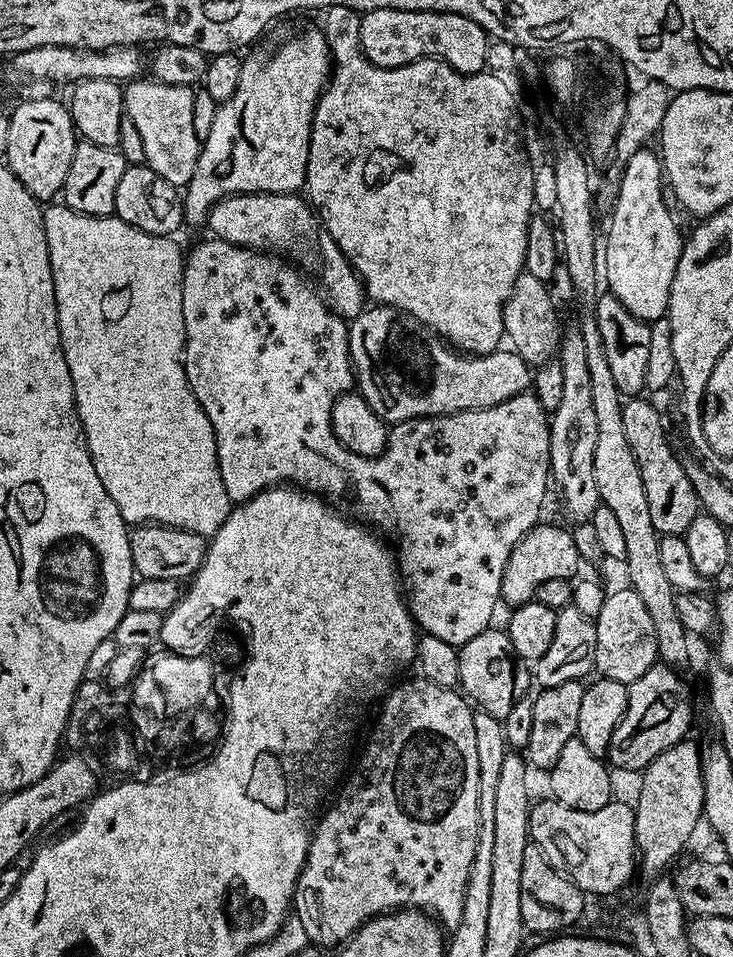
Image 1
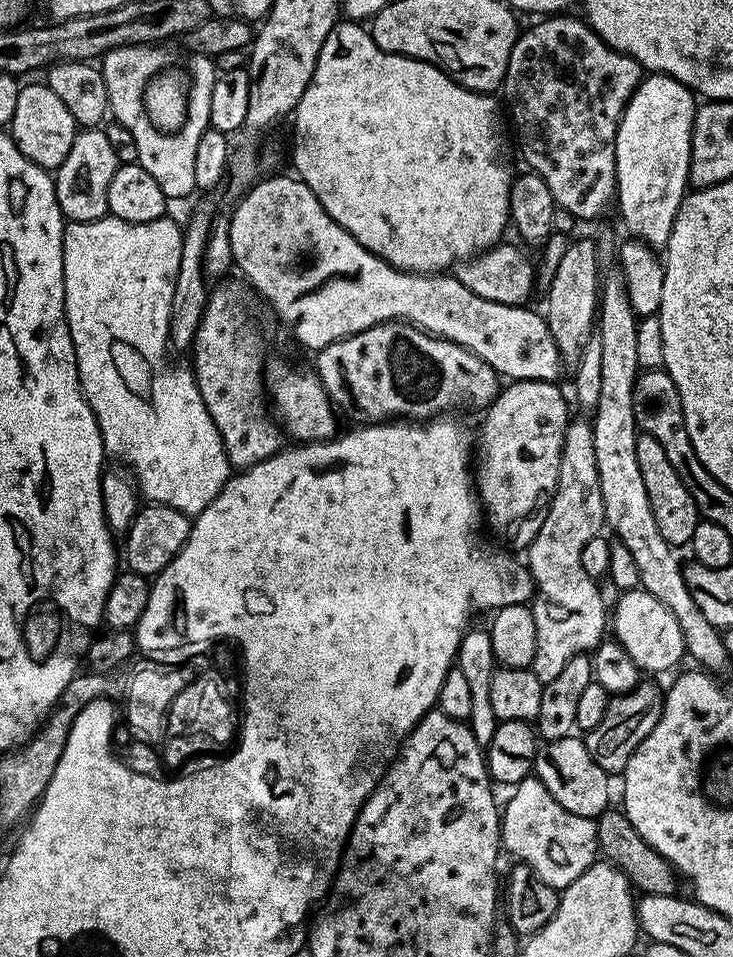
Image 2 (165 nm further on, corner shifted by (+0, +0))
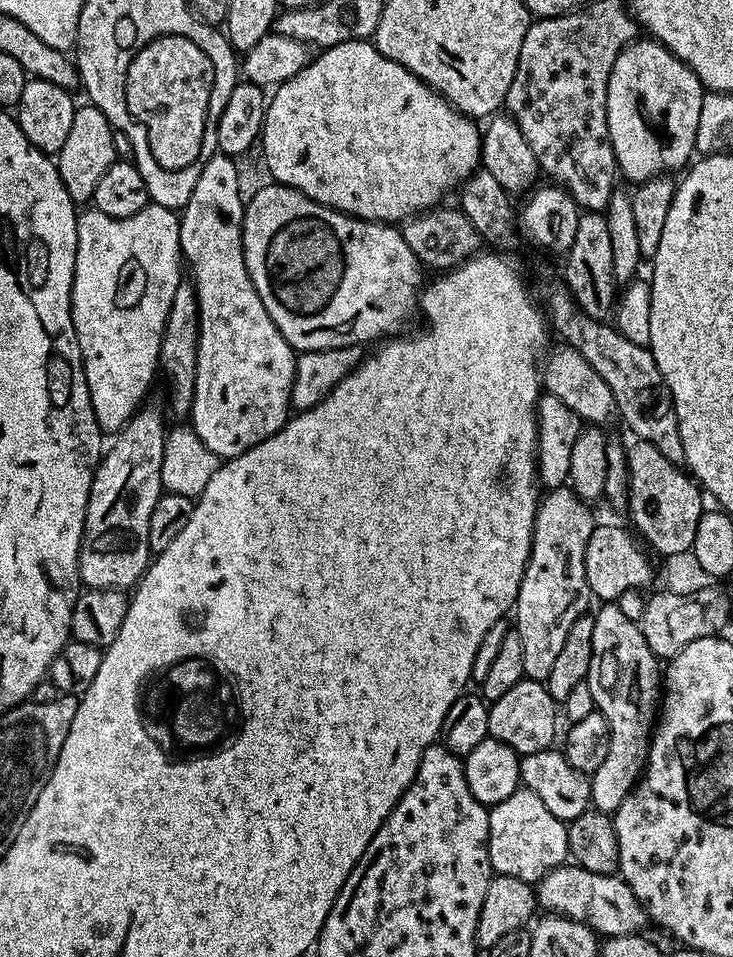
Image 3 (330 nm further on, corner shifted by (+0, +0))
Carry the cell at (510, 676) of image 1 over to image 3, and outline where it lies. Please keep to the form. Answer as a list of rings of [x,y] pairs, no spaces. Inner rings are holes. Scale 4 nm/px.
[[[525,678],[507,694],[502,694],[502,698],[491,701],[488,709],[489,737],[498,742],[506,742],[506,746],[521,756],[549,751],[555,745],[552,743],[558,740],[556,712],[558,716],[558,701],[548,692],[547,683]]]

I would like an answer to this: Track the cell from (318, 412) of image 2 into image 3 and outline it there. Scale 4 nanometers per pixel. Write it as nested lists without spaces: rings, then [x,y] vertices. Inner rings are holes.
[[[217,154],[202,166],[202,174],[198,174],[198,183],[194,186],[194,194],[185,202],[180,218],[180,255],[183,263],[192,271],[190,283],[196,290],[198,298],[198,310],[200,311],[200,329],[198,330],[198,366],[196,367],[196,385],[194,386],[194,398],[192,399],[192,411],[190,413],[191,431],[198,434],[198,438],[210,450],[213,456],[219,456],[224,460],[232,460],[235,456],[240,456],[246,450],[258,446],[266,438],[278,434],[278,430],[284,428],[285,422],[290,419],[290,409],[292,408],[292,383],[294,382],[294,370],[296,369],[297,353],[286,342],[286,338],[274,326],[270,314],[266,314],[266,306],[262,306],[262,298],[258,298],[258,290],[254,290],[254,282],[246,270],[246,258],[244,257],[244,243],[242,234],[244,233],[244,205],[245,197],[240,197],[240,172],[236,169],[237,161],[231,156]]]

